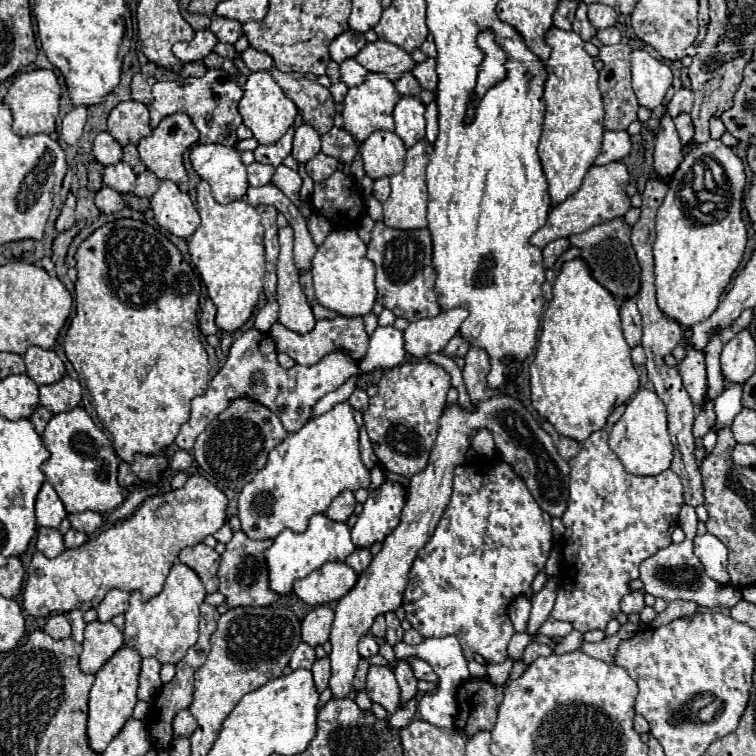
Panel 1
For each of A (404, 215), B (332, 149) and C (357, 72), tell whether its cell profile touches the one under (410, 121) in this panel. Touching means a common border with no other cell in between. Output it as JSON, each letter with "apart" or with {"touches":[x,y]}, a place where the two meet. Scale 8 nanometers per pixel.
{"A":{"touches":[416,142]},"B":"apart","C":"apart"}

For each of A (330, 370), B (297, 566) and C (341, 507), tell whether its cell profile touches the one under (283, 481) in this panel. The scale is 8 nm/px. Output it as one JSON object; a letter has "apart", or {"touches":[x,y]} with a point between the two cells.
{"A":{"touches":[301,427]},"B":{"touches":[299,532]},"C":{"touches":[336,496]}}

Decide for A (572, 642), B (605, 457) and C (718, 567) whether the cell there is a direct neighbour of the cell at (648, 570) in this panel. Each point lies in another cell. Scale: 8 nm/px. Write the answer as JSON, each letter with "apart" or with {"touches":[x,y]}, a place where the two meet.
{"A":"apart","B":{"touches":[647,558]},"C":{"touches":[704,568]}}

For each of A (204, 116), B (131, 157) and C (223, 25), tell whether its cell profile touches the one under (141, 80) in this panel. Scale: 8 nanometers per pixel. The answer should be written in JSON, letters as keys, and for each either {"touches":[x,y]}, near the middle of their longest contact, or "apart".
{"A":{"touches":[152,94]},"B":"apart","C":"apart"}

